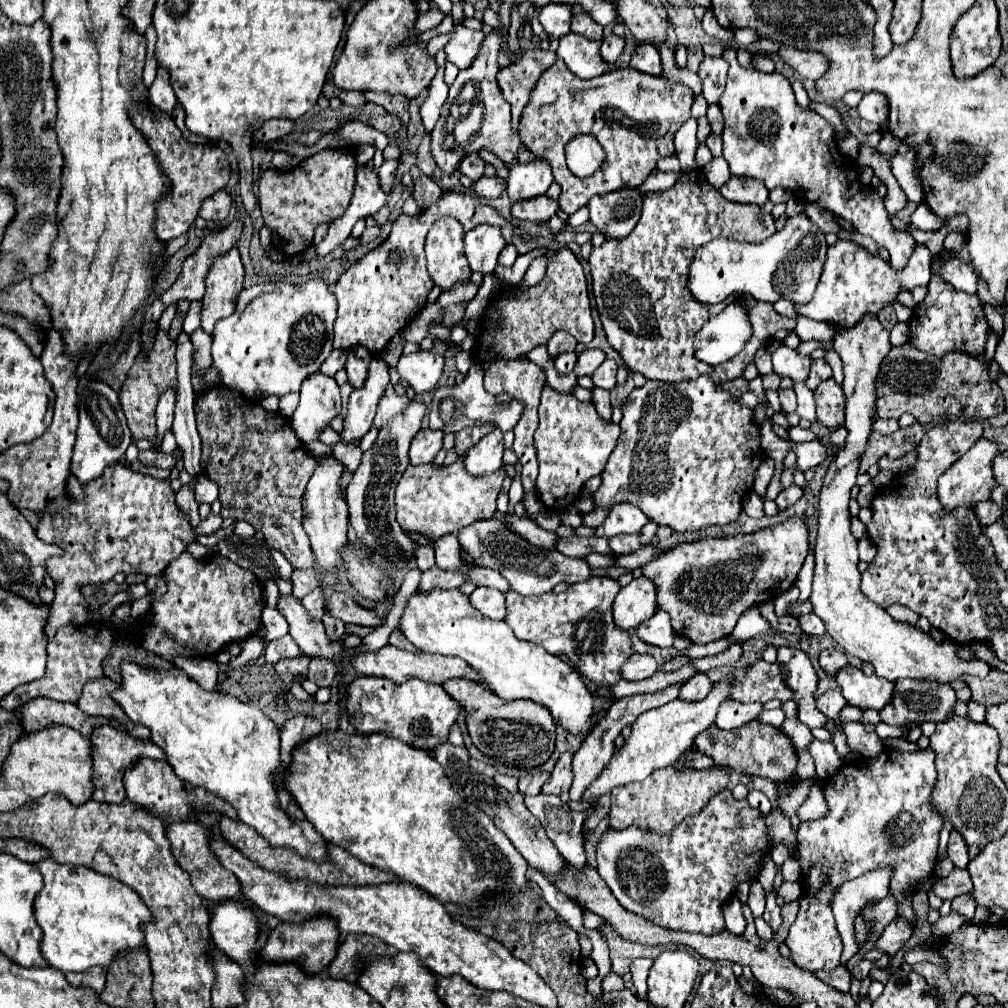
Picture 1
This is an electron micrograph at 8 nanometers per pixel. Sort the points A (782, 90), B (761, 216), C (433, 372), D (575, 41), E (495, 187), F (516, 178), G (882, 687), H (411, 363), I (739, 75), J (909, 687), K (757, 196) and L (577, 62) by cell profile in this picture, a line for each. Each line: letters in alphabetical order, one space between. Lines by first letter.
A I
B
C H
D L
E
F
G
J
K

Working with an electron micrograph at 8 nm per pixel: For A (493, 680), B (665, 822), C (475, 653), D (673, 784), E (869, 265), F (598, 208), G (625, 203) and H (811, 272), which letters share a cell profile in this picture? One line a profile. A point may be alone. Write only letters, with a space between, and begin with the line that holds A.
A C
B D
E
F G
H

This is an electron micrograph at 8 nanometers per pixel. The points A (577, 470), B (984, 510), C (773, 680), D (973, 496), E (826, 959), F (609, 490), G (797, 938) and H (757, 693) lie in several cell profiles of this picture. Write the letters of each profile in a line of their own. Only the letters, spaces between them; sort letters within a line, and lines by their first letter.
A
B
C H
D
E G
F

